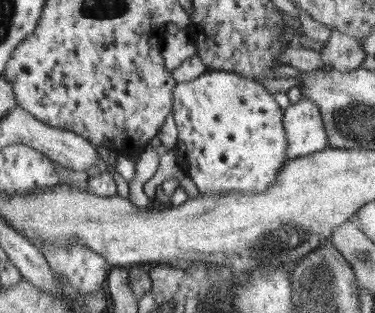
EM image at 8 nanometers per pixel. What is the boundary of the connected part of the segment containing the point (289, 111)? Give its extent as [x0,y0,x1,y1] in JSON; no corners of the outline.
[284,98,328,160]

